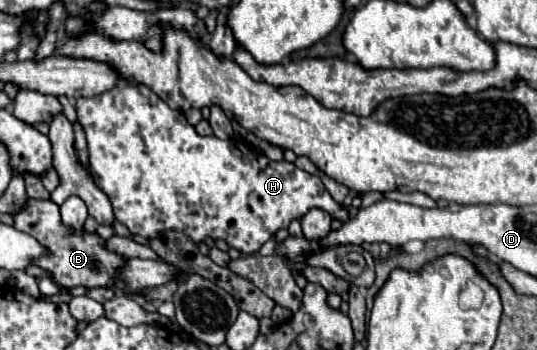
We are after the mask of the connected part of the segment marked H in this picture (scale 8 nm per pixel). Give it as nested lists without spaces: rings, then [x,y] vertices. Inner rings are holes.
[[[122,82],[118,88],[100,96],[78,98],[75,108],[78,121],[86,130],[90,170],[96,172],[96,186],[112,202],[116,220],[132,234],[150,238],[164,230],[176,230],[186,232],[196,244],[212,238],[224,240],[242,254],[256,254],[280,228],[288,228],[292,218],[300,220],[312,208],[320,208],[340,222],[350,220],[350,212],[322,188],[320,178],[286,160],[272,162],[262,152],[236,142],[236,138],[220,140],[216,136],[200,136],[182,112],[172,110],[144,84]]]

